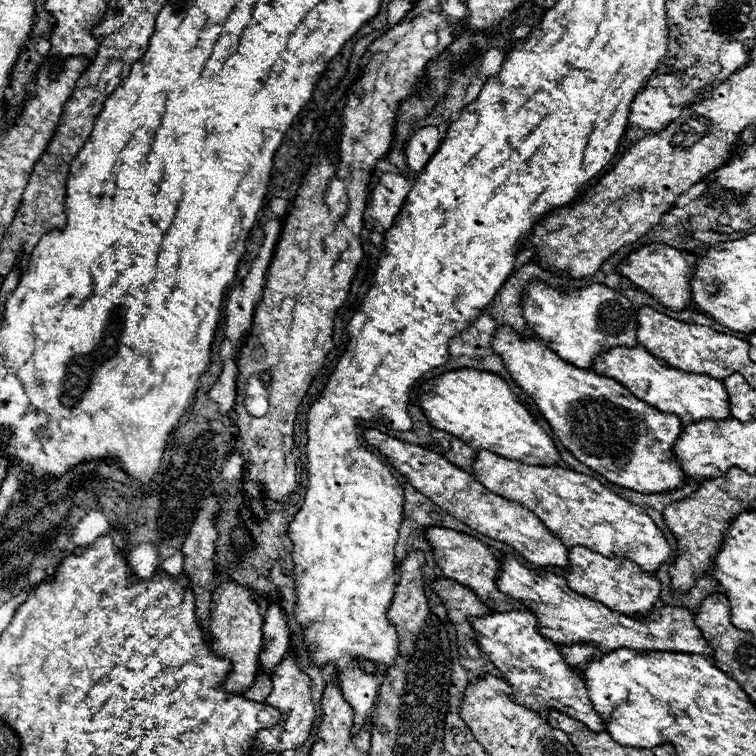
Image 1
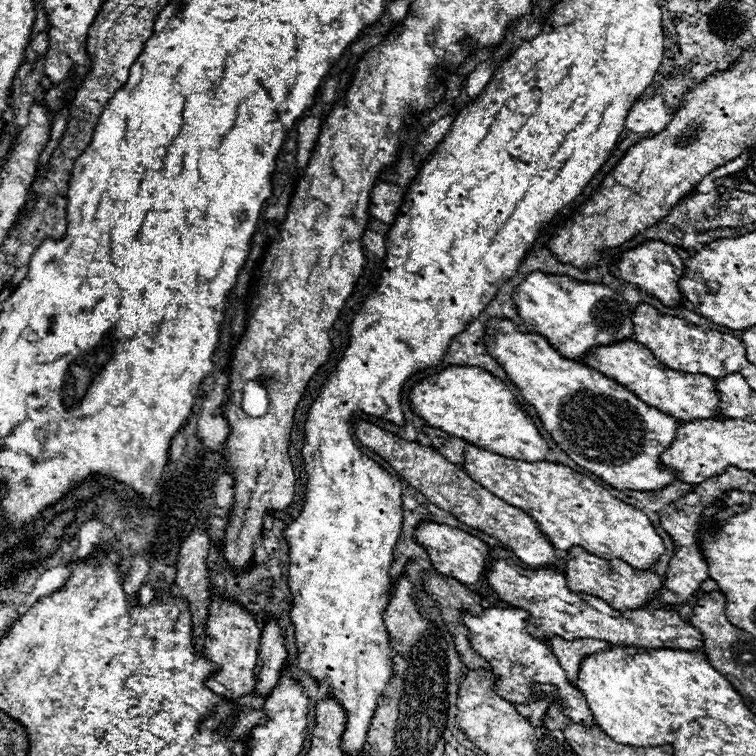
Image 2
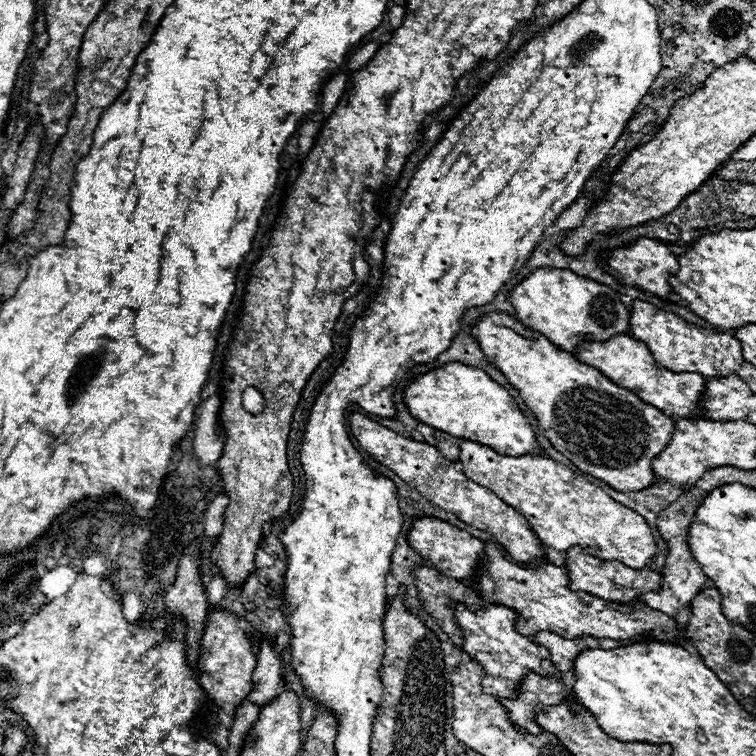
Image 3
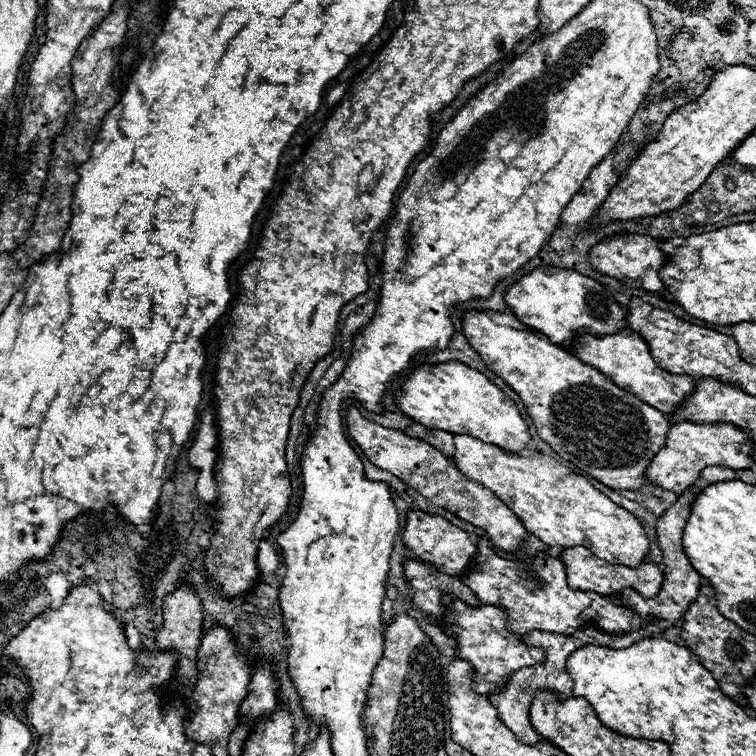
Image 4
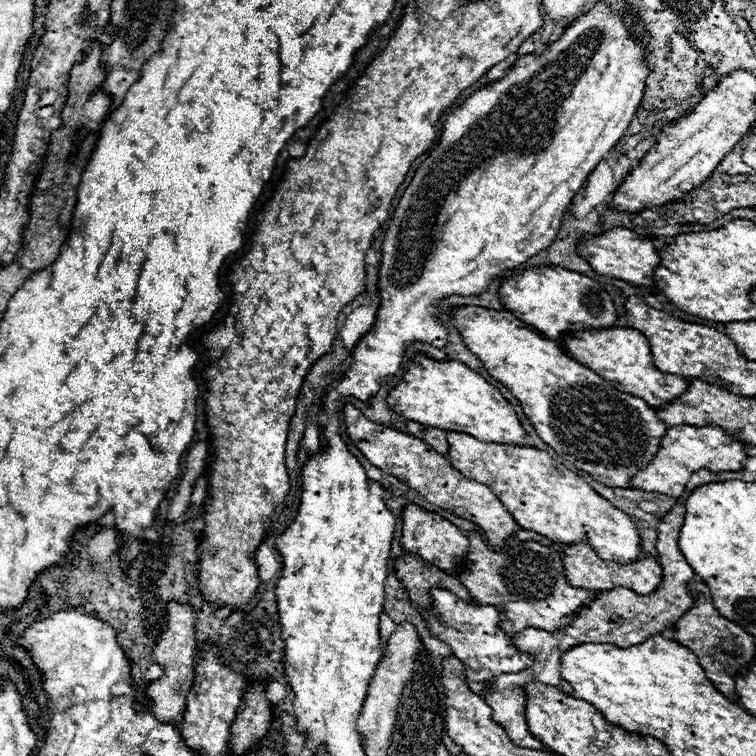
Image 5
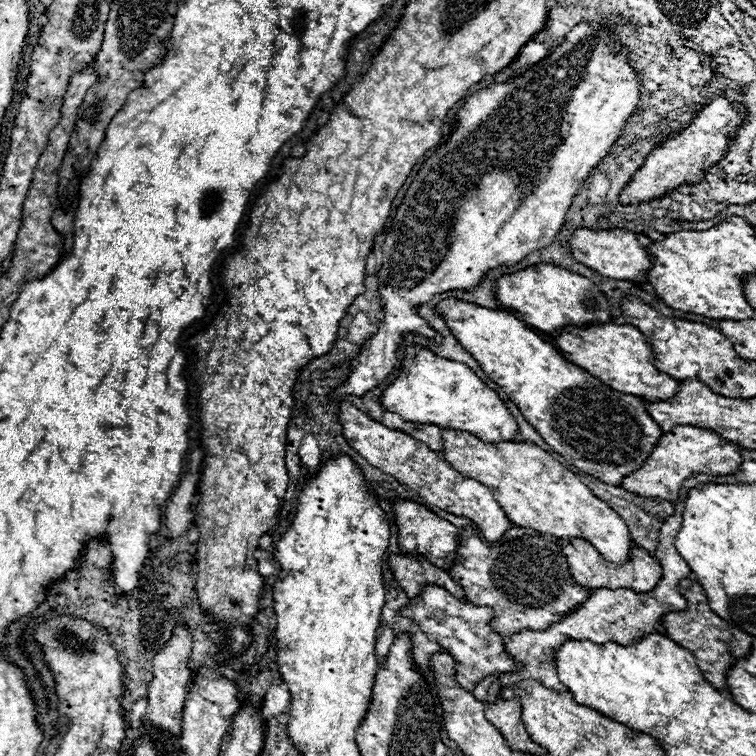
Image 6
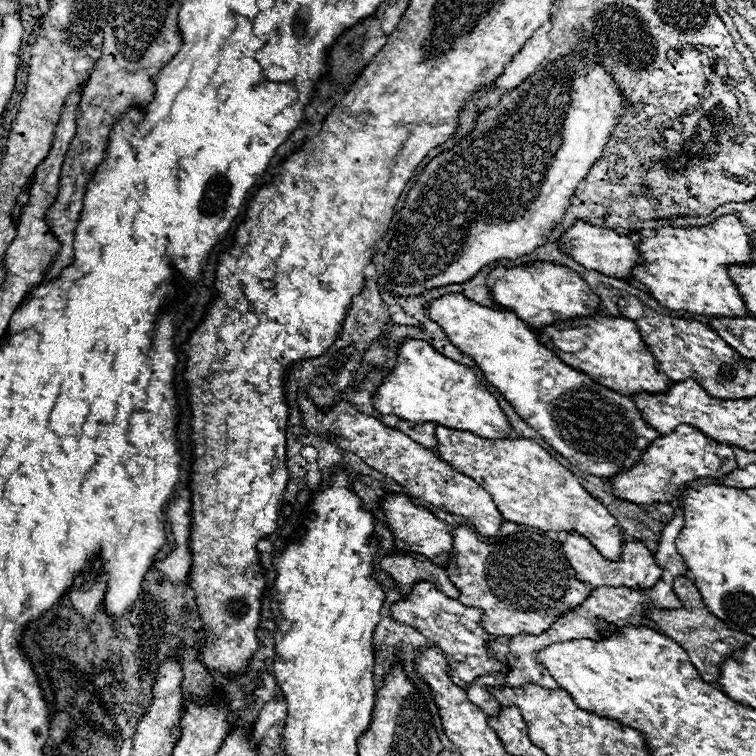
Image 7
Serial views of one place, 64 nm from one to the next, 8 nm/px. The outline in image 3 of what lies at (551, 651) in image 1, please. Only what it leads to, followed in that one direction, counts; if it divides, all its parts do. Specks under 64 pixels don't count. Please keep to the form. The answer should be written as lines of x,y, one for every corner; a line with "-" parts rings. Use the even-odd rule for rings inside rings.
464,604
454,606
454,618
464,630
464,652
484,668
482,690
496,698
514,698
516,688
524,672
536,672
544,676
560,678
560,672
550,662
550,652
544,646
534,644
526,636
514,630
518,616
506,606
488,606
480,612
468,610

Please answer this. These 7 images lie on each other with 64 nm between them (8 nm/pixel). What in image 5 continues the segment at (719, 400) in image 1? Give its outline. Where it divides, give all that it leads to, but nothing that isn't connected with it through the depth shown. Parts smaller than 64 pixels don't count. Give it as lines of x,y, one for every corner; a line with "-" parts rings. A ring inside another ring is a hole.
594,328
594,330
584,330
578,334
568,334
560,340
564,352
574,358
576,362
584,364
598,376
604,376
606,382
610,382
616,390
644,398
652,408
668,404
670,400
678,398
686,386
688,380
674,376
674,374
662,374
654,362
652,362
652,352
648,346
648,340
644,334
632,328

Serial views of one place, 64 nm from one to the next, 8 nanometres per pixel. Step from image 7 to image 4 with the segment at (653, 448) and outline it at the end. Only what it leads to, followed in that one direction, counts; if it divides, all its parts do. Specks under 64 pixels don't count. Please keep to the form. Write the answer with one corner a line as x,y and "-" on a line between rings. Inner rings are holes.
680,422
670,428
664,448
654,456
654,460
646,468
644,476
646,476
648,484
654,484
668,492
682,494
706,466
716,464
722,468
750,468
752,466
752,446
754,446
754,442
748,438
748,432
740,430
732,424

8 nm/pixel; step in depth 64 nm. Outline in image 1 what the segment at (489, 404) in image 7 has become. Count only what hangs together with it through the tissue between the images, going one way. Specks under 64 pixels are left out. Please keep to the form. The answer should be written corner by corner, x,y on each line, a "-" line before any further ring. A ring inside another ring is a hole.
474,368
450,370
450,372
440,374
438,378
432,378
432,384
424,382
418,390
416,400
418,400
420,410
424,412
424,416
428,418
428,422
434,428
444,428
444,432
448,432
452,436
460,436
460,440
464,440
474,450
490,450
504,458
520,460
526,464
544,464
544,466
560,464
560,456
558,456
556,446
550,440
550,436
534,422
532,414
518,402
516,394
512,394
508,384
496,374
474,370

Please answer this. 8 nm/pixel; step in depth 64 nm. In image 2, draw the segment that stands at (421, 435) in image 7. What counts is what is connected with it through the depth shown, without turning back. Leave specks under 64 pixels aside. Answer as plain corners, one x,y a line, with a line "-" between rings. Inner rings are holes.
426,426
424,428
424,434
432,440
432,446
446,458
450,460
452,464
464,464
464,446
466,442
462,438
456,438
456,436
450,436
438,428
430,428

